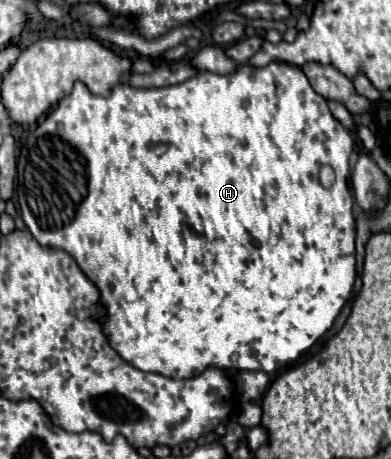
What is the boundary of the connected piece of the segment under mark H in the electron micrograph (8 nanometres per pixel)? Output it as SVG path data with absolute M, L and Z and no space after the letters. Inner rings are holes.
M270 62L264 68L242 66L238 72L226 74L226 76L214 74L214 72L198 72L190 80L186 80L182 84L176 84L176 86L166 86L166 88L134 88L130 84L116 84L112 88L110 96L106 96L106 98L92 96L82 82L76 82L74 88L72 88L72 94L66 96L64 100L60 100L58 108L48 114L48 118L28 136L26 144L22 146L22 154L18 158L18 186L16 186L16 194L18 194L18 202L20 202L20 214L22 214L28 230L32 232L32 236L40 244L44 244L44 246L66 250L72 258L76 258L80 270L88 276L88 280L92 280L92 284L96 284L96 288L100 292L100 304L106 310L106 314L102 318L98 318L98 322L100 322L102 332L106 334L110 346L128 364L144 370L144 372L156 372L156 374L164 374L164 376L172 376L172 378L192 378L196 374L202 374L210 366L220 368L220 370L234 368L234 370L274 374L282 366L298 360L306 350L310 350L332 328L336 316L340 314L342 306L346 304L346 300L350 298L350 292L354 288L354 280L356 280L356 256L354 256L354 228L356 220L354 214L352 214L354 198L352 198L352 192L350 192L350 186L348 186L348 180L350 180L350 154L352 154L352 150L354 150L352 134L338 120L334 120L334 116L330 114L326 98L322 98L320 94L316 94L312 90L308 78L304 76L304 72L298 66L292 66L292 64L286 64L286 62ZM326 164L336 172L336 180L334 180L334 184L330 188L324 188L320 184L320 178L318 178L320 168L326 166Z

